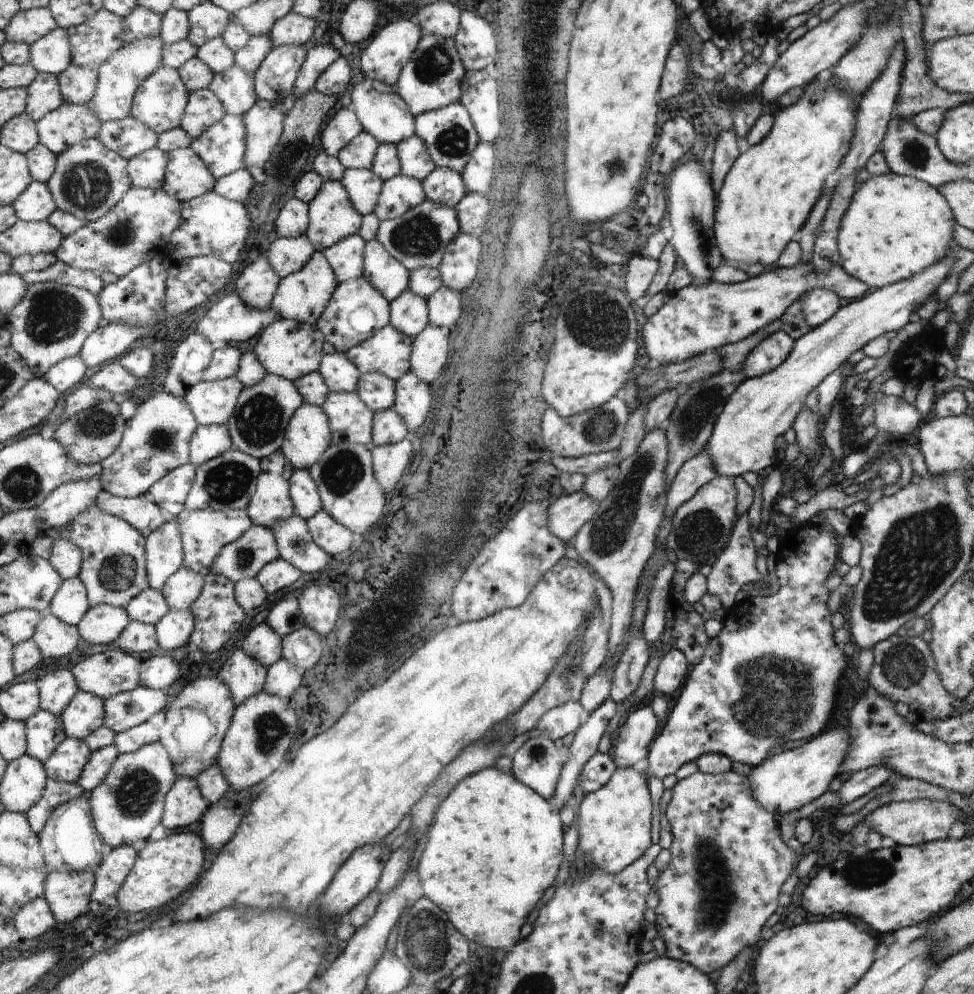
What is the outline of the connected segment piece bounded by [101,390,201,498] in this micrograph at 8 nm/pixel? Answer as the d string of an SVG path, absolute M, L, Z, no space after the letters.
M157 393L138 406L139 411L127 422L127 431L118 451L103 462L103 487L114 496L136 498L151 492L151 488L178 467L191 462L191 442L201 425L186 397L172 393Z

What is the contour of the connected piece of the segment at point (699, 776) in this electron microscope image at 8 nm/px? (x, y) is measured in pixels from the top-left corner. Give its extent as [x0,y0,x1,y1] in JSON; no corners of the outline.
[653,770,804,975]

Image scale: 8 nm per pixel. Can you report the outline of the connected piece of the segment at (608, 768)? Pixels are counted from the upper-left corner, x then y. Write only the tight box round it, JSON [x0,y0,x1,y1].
[579,750,617,794]

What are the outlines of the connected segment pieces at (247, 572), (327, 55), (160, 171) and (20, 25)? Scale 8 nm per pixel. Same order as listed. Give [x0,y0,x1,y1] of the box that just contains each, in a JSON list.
[[212,525,278,582],[287,42,340,106],[129,147,169,190],[5,7,59,46]]

